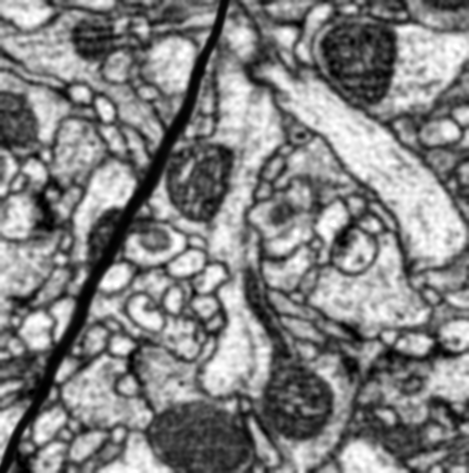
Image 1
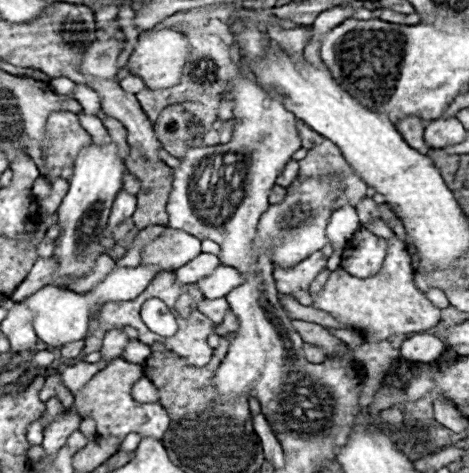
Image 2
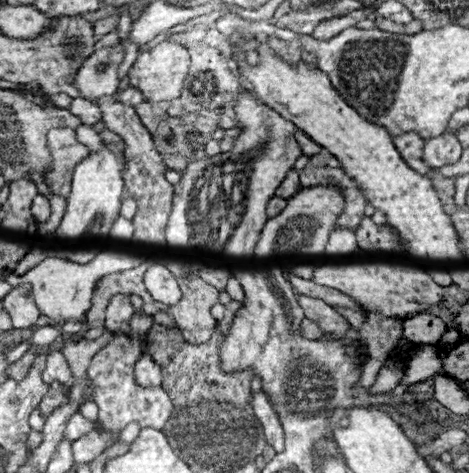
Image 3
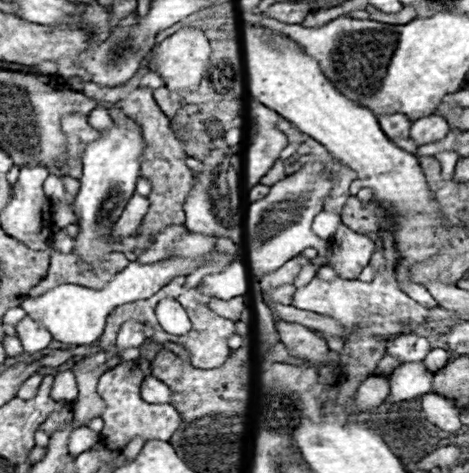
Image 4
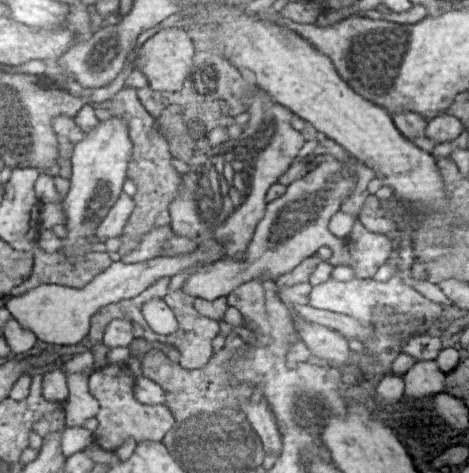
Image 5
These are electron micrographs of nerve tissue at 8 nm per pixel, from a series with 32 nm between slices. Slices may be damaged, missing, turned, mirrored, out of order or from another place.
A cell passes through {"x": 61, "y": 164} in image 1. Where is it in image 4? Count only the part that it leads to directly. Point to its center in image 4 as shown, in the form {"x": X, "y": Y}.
{"x": 79, "y": 134}

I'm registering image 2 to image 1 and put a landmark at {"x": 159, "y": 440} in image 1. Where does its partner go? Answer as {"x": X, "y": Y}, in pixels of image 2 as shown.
{"x": 173, "y": 446}

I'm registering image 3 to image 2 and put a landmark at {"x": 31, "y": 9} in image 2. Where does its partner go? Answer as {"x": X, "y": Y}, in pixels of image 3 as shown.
{"x": 30, "y": 24}

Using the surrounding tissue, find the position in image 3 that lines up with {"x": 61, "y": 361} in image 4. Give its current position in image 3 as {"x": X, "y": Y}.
{"x": 50, "y": 338}

